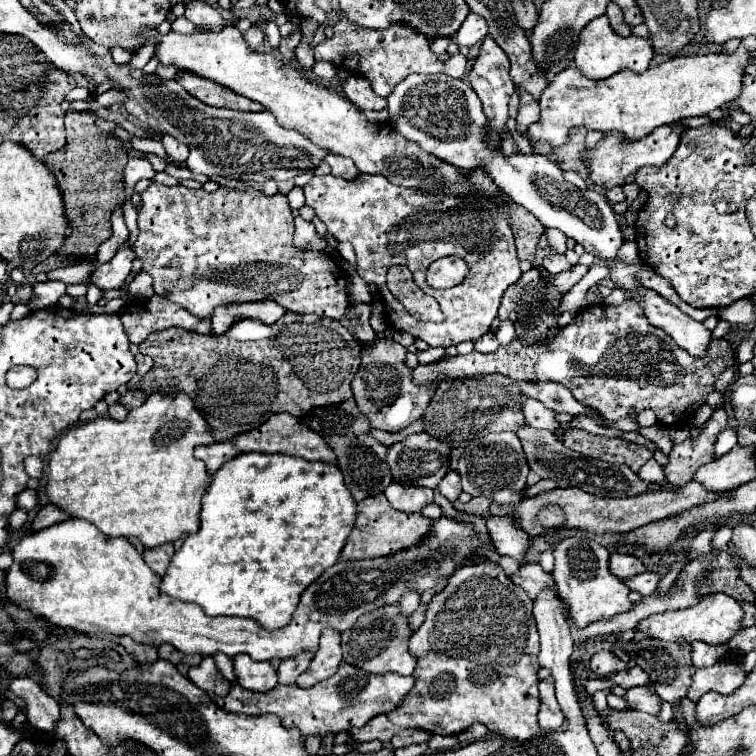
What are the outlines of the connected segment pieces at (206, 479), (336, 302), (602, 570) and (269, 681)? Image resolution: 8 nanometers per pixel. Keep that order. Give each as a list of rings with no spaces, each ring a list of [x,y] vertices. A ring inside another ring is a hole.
[[[178,392],[178,394],[150,394],[146,398],[146,402],[140,408],[130,410],[124,420],[114,420],[110,416],[96,418],[90,424],[68,430],[60,438],[60,444],[52,452],[52,460],[48,464],[48,470],[50,470],[50,482],[48,482],[50,502],[60,506],[64,512],[68,512],[74,518],[86,518],[88,522],[92,522],[106,536],[136,536],[146,548],[154,548],[154,546],[164,544],[164,542],[174,542],[182,534],[198,532],[198,526],[200,526],[200,502],[202,502],[202,494],[206,492],[206,486],[210,484],[212,476],[206,472],[204,462],[194,458],[194,448],[196,446],[208,446],[208,444],[214,444],[214,442],[216,442],[216,438],[210,434],[210,424],[206,422],[206,418],[202,418],[202,414],[198,412],[198,408],[194,406],[194,402],[190,400],[188,394],[182,394],[182,392]]]
[[[152,184],[146,192],[142,192],[142,208],[138,210],[138,226],[140,226],[140,236],[134,244],[134,252],[136,258],[142,260],[142,270],[148,272],[154,280],[154,292],[180,304],[182,308],[186,308],[188,312],[192,312],[198,318],[210,318],[212,310],[220,304],[236,304],[236,302],[254,302],[254,300],[274,300],[280,306],[284,306],[290,312],[298,312],[298,314],[318,314],[318,316],[326,316],[332,320],[340,320],[342,314],[348,310],[350,302],[348,302],[348,294],[346,294],[346,274],[340,268],[340,264],[328,256],[326,252],[300,252],[294,246],[294,216],[292,210],[288,206],[288,198],[280,192],[276,192],[274,196],[266,196],[260,190],[248,188],[246,192],[238,192],[234,188],[226,188],[220,186],[216,192],[204,192],[204,190],[190,190],[184,186],[176,186],[176,188],[168,188],[162,184]]]
[[[574,534],[564,538],[556,550],[556,564],[552,570],[552,578],[556,582],[558,588],[558,596],[562,596],[562,600],[568,604],[568,616],[570,620],[582,628],[588,626],[590,622],[596,620],[608,620],[614,618],[620,612],[626,612],[632,608],[632,602],[628,600],[628,586],[610,574],[608,570],[608,558],[610,552],[606,546],[602,546],[600,542],[592,540],[586,534]]]
[[[248,654],[234,658],[236,684],[252,692],[268,692],[278,684],[276,668],[270,662],[254,662]]]

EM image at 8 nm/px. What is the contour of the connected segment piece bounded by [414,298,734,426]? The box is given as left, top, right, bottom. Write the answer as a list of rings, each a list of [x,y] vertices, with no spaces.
[[[626,298],[620,306],[588,306],[580,310],[574,320],[560,328],[554,338],[548,342],[534,342],[534,344],[524,344],[522,340],[514,338],[510,344],[500,346],[492,354],[480,354],[480,352],[470,352],[466,356],[452,356],[436,364],[418,364],[414,368],[414,382],[416,384],[430,384],[436,380],[448,380],[448,378],[470,378],[476,374],[494,374],[500,372],[512,380],[522,380],[522,382],[540,382],[540,380],[552,380],[564,384],[578,402],[584,406],[596,408],[606,420],[614,422],[624,418],[628,412],[640,414],[642,410],[650,408],[654,410],[656,418],[664,426],[672,426],[678,422],[688,420],[698,406],[706,404],[706,398],[710,392],[714,392],[714,384],[722,370],[728,366],[734,366],[734,350],[728,340],[712,340],[708,348],[706,358],[692,358],[682,350],[666,332],[654,328],[648,324],[646,316],[642,314],[642,308],[632,300]]]

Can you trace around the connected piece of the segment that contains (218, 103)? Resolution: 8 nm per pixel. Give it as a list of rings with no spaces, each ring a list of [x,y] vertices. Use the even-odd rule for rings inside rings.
[[[176,74],[176,82],[184,86],[188,94],[198,98],[200,102],[216,108],[230,108],[230,110],[246,110],[246,112],[262,112],[264,106],[248,100],[246,96],[234,94],[226,90],[226,86],[218,82],[206,82],[206,78],[196,78],[196,74]]]

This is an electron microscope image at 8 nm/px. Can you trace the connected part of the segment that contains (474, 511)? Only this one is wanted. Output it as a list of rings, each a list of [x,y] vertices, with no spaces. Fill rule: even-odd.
[[[479,496],[472,498],[468,503],[462,503],[459,500],[452,502],[453,507],[458,512],[463,512],[468,515],[480,515],[487,516],[489,514],[489,507],[492,503],[492,500],[487,496]]]

